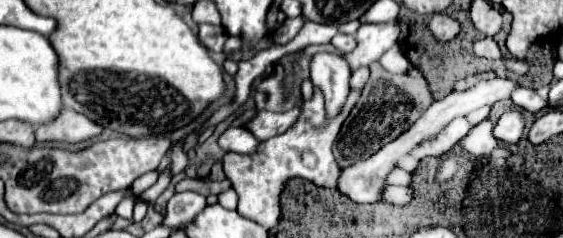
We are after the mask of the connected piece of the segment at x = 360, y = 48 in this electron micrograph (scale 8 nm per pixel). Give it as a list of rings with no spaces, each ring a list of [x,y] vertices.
[[[384,22],[384,24],[362,24],[356,32],[356,50],[346,54],[346,60],[352,68],[366,66],[368,62],[376,62],[380,54],[392,48],[398,40],[400,26],[398,22]]]

